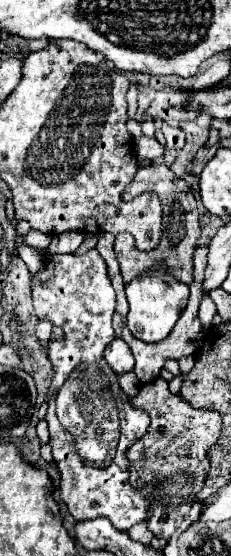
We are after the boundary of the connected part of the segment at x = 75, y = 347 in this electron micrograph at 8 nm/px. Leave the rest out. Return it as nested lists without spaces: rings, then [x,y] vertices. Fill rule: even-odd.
[[[88,250],[86,254],[52,254],[44,260],[44,266],[32,274],[32,300],[34,312],[40,320],[52,322],[52,326],[60,326],[64,330],[64,340],[54,340],[48,346],[48,356],[54,364],[54,380],[48,390],[48,426],[50,426],[50,442],[52,442],[52,456],[56,466],[62,474],[60,496],[68,506],[68,512],[74,520],[90,520],[98,516],[106,516],[112,524],[120,530],[128,530],[130,526],[148,520],[148,500],[134,492],[128,482],[128,460],[126,448],[134,444],[144,430],[148,430],[148,414],[140,408],[132,408],[128,404],[128,396],[120,390],[116,374],[106,366],[102,360],[102,350],[106,348],[108,340],[114,338],[112,330],[112,314],[116,306],[116,294],[110,284],[110,276],[106,270],[106,262],[96,250]],[[64,384],[74,384],[68,404],[58,404],[58,394],[64,390]]]

